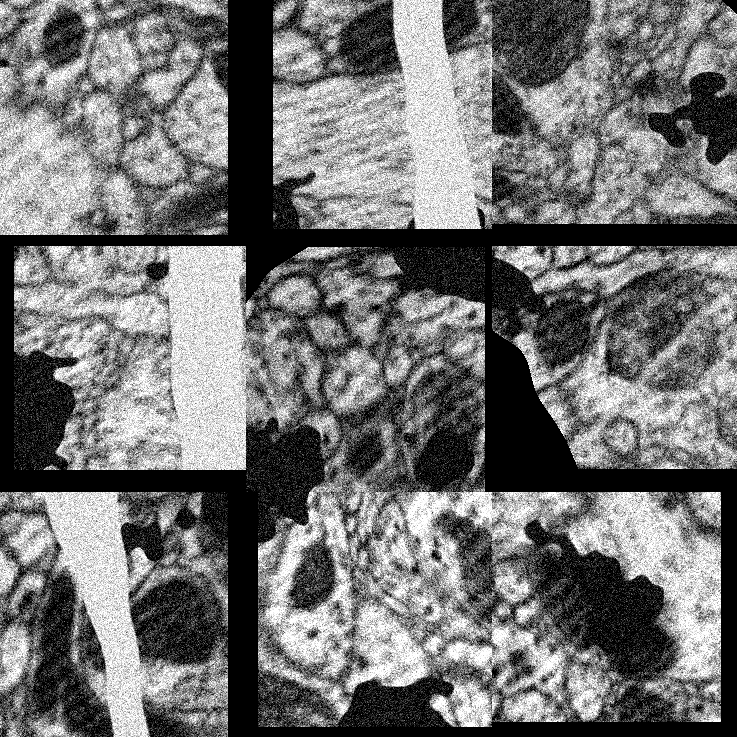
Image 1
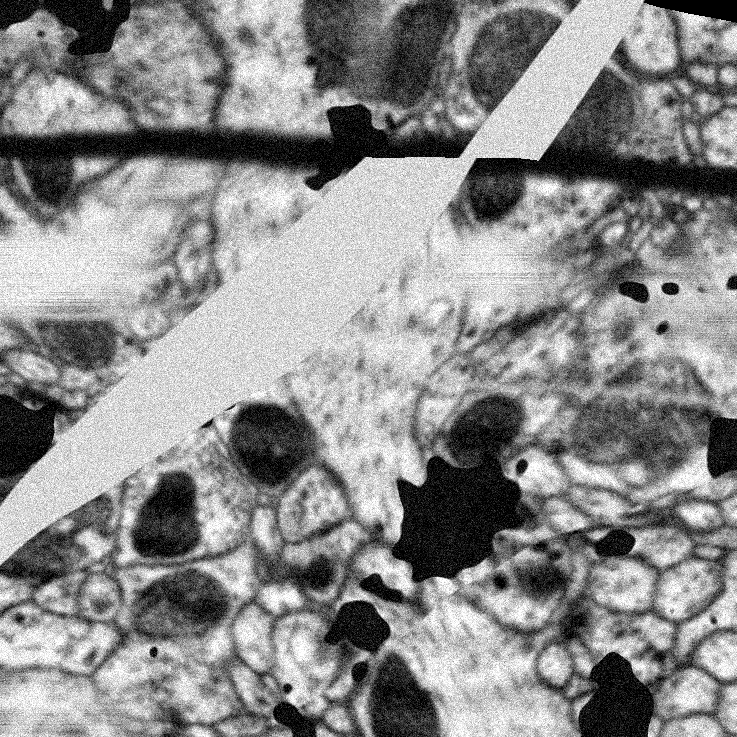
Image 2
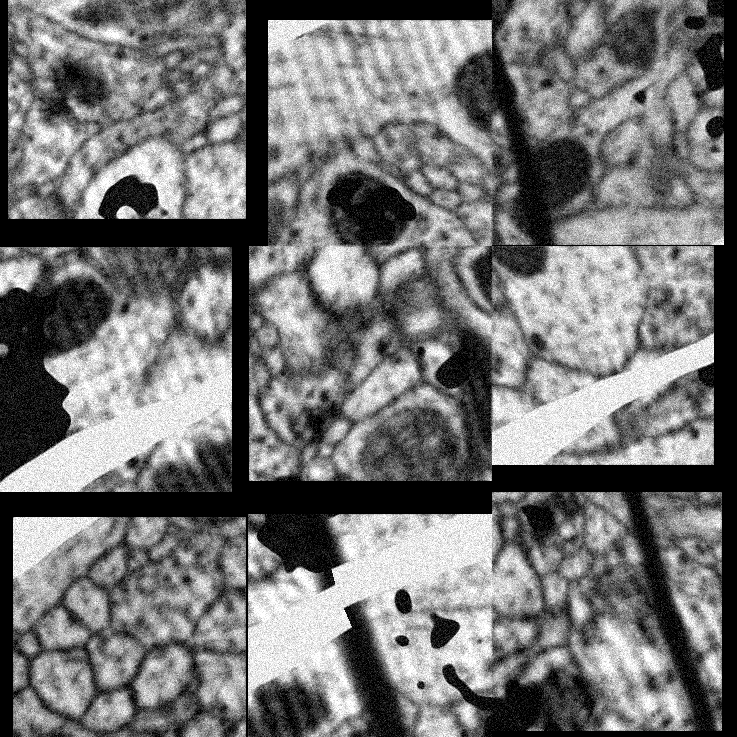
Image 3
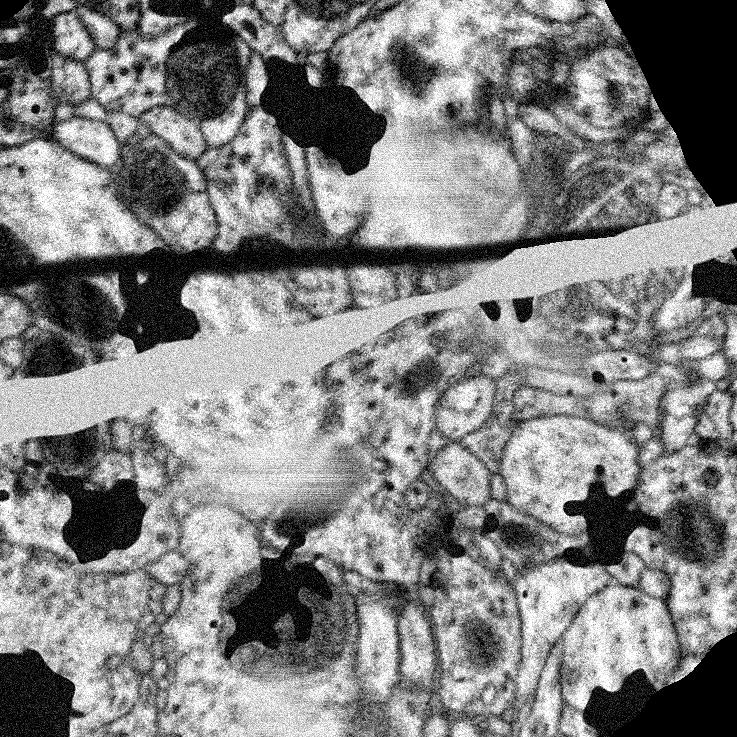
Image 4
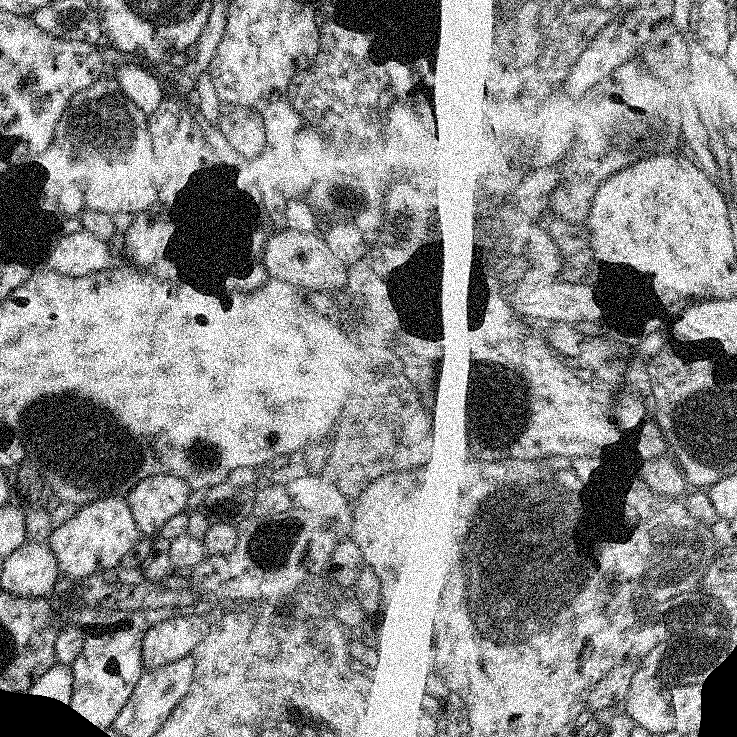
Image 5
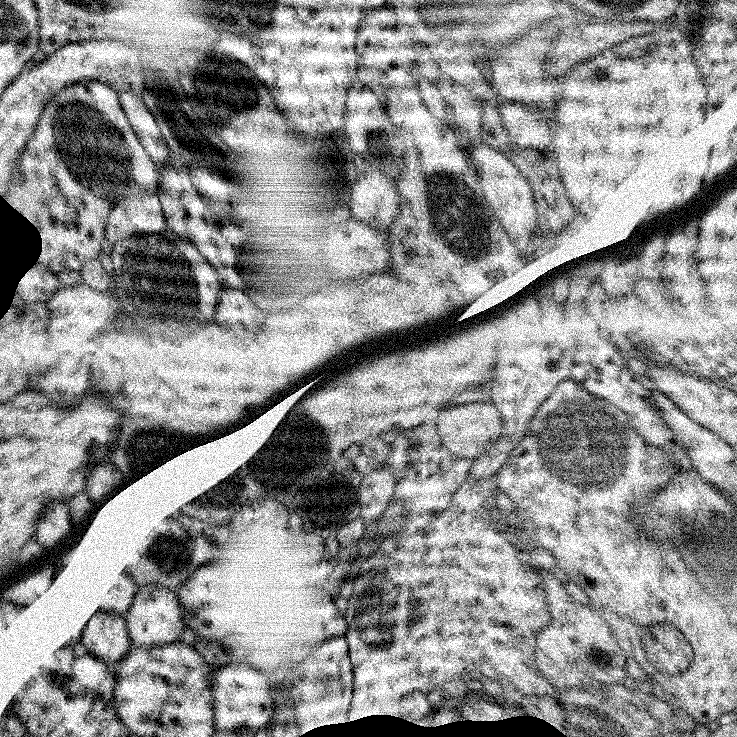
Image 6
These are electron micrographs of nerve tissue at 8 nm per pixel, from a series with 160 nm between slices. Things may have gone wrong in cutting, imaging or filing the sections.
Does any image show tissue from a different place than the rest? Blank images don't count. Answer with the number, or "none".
none

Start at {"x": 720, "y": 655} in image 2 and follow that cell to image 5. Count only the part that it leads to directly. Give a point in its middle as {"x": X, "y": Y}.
{"x": 30, "y": 570}

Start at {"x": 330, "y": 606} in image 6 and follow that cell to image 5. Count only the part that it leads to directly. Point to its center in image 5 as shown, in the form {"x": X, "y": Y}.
{"x": 164, "y": 643}

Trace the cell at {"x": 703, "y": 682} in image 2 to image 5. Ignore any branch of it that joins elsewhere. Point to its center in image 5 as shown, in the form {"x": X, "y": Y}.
{"x": 2, "y": 533}

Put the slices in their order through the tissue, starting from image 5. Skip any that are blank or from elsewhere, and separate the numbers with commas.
5, 4, 6, 1, 3, 2

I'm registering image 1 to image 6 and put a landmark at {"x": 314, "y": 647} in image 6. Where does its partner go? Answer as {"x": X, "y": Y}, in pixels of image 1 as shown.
{"x": 586, "y": 294}

